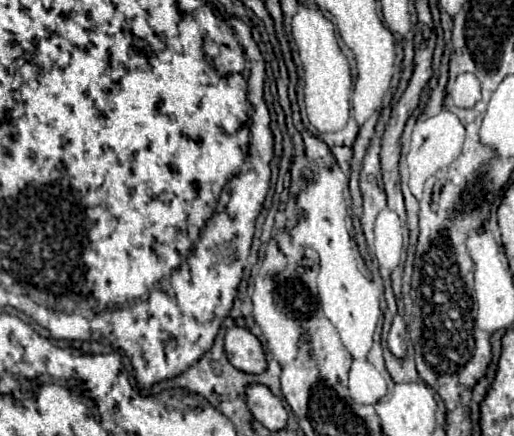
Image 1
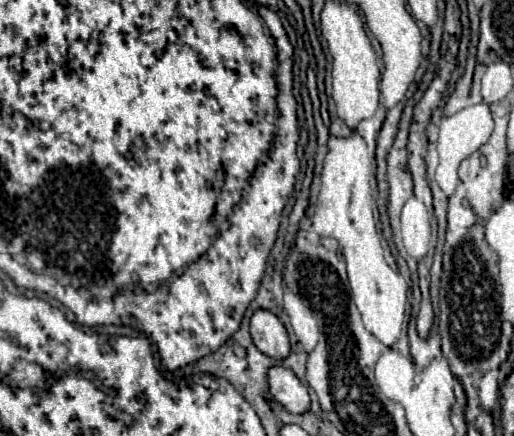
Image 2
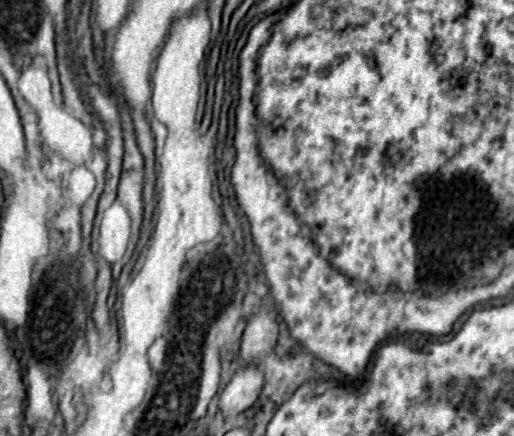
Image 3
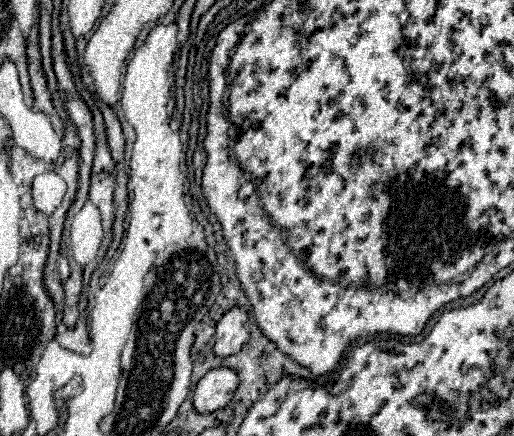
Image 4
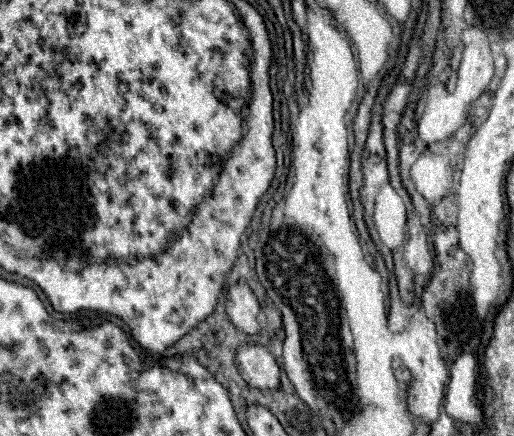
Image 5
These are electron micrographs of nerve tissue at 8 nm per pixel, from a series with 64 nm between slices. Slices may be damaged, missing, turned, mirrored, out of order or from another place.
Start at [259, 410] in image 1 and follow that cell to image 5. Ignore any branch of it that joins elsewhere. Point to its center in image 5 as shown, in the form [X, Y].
[259, 368]

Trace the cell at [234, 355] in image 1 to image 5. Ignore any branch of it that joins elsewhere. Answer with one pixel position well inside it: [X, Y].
[242, 305]

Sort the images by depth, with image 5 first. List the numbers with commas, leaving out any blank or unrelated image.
5, 4, 3, 2, 1

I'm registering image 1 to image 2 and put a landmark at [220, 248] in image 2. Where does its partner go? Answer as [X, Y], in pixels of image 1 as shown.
[193, 260]

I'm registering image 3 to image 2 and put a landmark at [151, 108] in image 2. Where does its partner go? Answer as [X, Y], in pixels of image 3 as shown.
[379, 117]

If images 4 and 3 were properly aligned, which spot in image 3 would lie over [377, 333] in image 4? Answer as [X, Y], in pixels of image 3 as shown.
[406, 332]

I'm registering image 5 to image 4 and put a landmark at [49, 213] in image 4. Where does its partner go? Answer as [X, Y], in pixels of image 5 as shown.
[428, 197]

